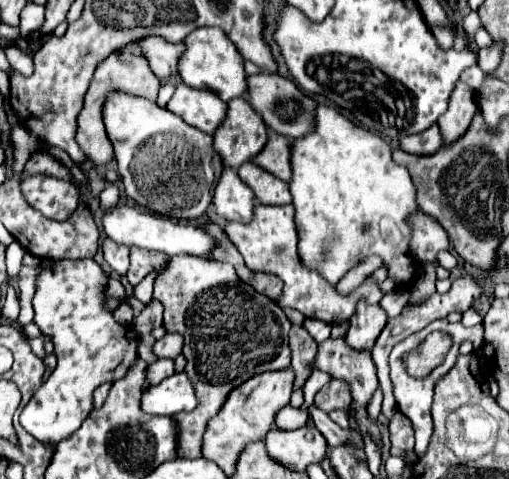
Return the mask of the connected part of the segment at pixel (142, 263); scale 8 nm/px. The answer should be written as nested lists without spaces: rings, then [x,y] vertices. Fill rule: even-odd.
[[[130,247],[130,269],[128,269],[128,281],[132,285],[138,285],[144,275],[148,275],[152,269],[162,269],[168,265],[168,257],[160,255],[156,251],[146,251],[138,247]]]

